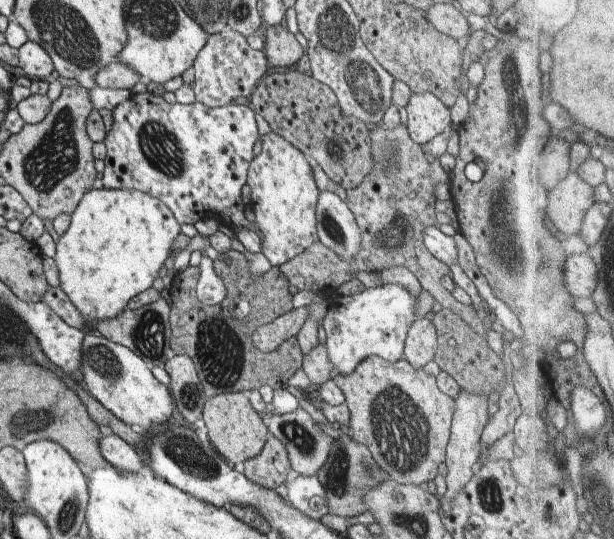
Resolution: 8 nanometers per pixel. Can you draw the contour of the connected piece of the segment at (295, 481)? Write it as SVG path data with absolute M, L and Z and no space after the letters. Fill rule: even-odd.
M293 475L285 482L282 490L285 500L306 516L320 520L328 514L326 493L317 475Z

